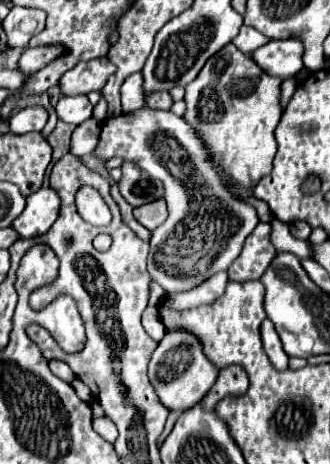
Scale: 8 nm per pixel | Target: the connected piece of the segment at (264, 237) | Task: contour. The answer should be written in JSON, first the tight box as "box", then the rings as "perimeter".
{"box":[229,222,277,282],"perimeter":[[[259,222],[257,228],[251,232],[249,240],[245,240],[245,248],[241,256],[229,268],[229,280],[247,282],[247,280],[259,280],[265,274],[265,270],[277,256],[277,250],[271,244],[269,234],[271,234],[271,226]]]}

